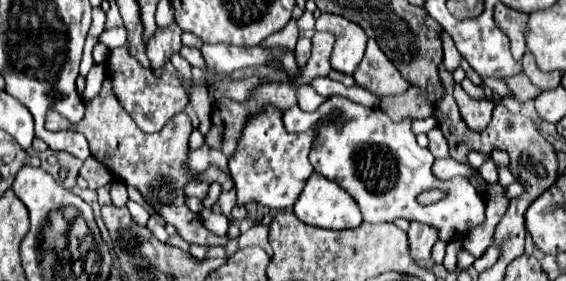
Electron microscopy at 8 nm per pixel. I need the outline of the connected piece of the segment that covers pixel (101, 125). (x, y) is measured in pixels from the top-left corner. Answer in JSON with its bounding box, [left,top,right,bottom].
[74,77,230,245]

